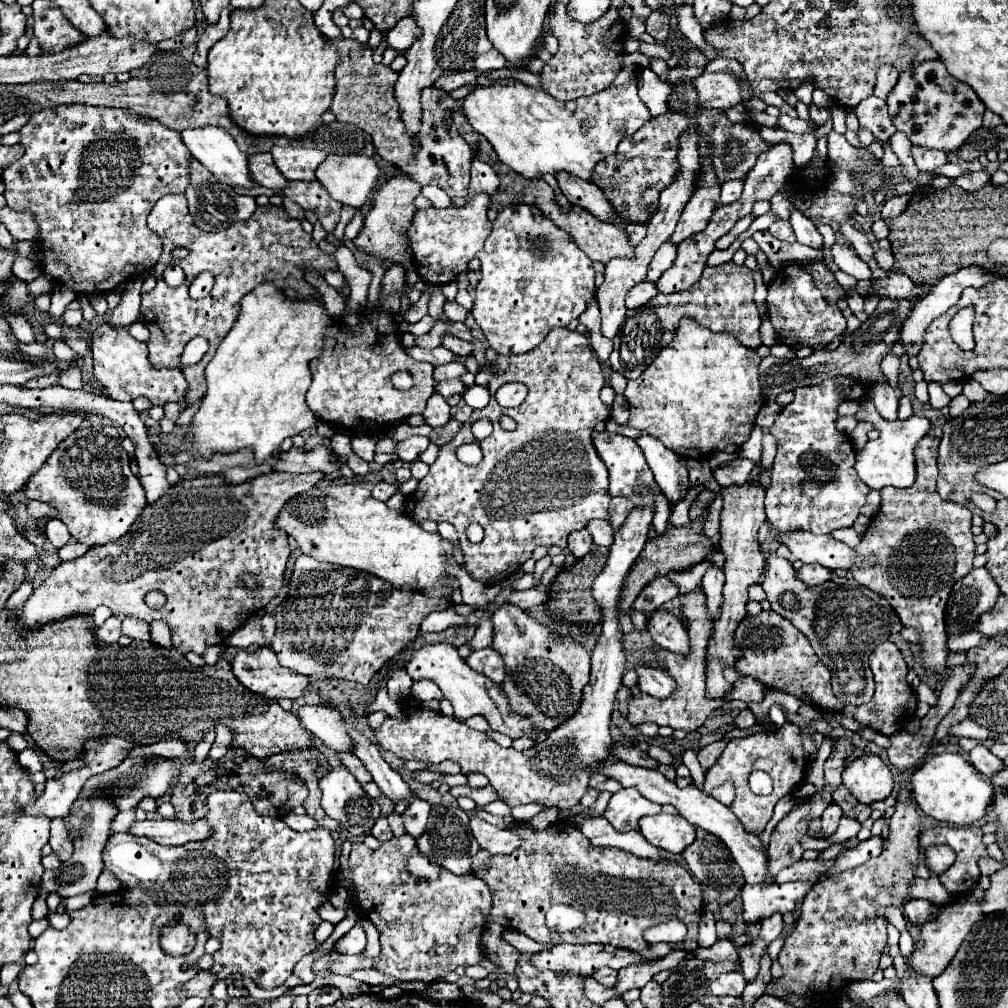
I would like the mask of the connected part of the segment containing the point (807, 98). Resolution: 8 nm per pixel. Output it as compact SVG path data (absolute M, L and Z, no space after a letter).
M804 83L802 87L798 87L798 89L794 91L794 95L796 95L796 99L802 101L804 105L810 105L810 103L812 103L812 91L814 91L812 83Z

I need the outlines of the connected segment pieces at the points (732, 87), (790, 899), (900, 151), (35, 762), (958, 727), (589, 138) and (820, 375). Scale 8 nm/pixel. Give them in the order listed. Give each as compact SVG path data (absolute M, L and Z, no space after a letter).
M724 71L724 73L702 73L696 77L698 81L698 101L702 107L716 107L716 109L730 109L742 103L740 97L740 77Z
M788 881L788 883L770 883L770 885L744 885L742 901L744 901L744 921L756 923L772 913L794 911L796 905L806 897L806 893L814 887L812 881Z
M896 131L892 137L890 137L890 147L892 147L892 151L896 153L896 157L900 159L900 165L904 167L904 171L906 173L902 173L904 177L906 177L906 181L914 181L916 177L918 177L918 169L916 169L916 165L914 165L914 159L912 159L912 153L910 153L910 141L908 141L908 137L906 137L906 133L902 133L902 131Z
M24 749L20 755L18 755L18 761L22 763L22 767L26 771L42 771L42 765L40 765L40 757L34 749Z
M964 719L962 723L956 723L950 729L950 735L956 735L956 737L972 737L972 739L980 739L980 741L986 741L986 739L994 739L996 737L994 731L982 729L980 725L974 725L974 721L970 721L970 719Z
M628 65L616 75L616 79L602 91L590 97L578 97L572 101L558 101L544 89L528 87L520 81L508 85L478 85L464 103L464 115L470 125L484 135L500 161L512 171L534 179L546 173L568 173L582 181L592 181L592 173L598 161L616 153L618 143L630 137L646 125L652 115L638 97L636 67Z
M882 297L874 315L868 317L858 333L854 333L852 337L844 339L834 351L822 349L822 351L814 351L810 357L806 359L778 359L778 357L764 357L760 363L760 377L762 377L762 391L768 399L776 397L782 391L794 391L796 387L804 387L804 385L816 385L822 383L824 379L832 379L832 377L850 377L862 385L872 385L876 383L876 379L882 375L880 371L880 361L884 359L884 355L890 351L890 347L898 341L898 329L902 325L902 321L906 319L906 313L910 313L914 305L906 305L906 301L892 301L888 297Z

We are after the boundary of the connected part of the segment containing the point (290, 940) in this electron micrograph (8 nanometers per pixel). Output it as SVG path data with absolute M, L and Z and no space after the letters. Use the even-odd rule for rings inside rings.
M214 791L214 793L210 793L208 799L206 799L206 817L204 819L214 829L214 833L204 841L190 841L190 843L184 843L180 847L162 847L156 841L150 841L148 837L136 837L136 835L130 835L130 833L112 833L108 837L108 841L106 841L104 851L102 851L104 867L116 875L116 879L122 883L122 887L128 887L128 889L140 887L144 891L152 891L152 889L160 887L164 891L164 895L168 895L174 903L178 903L178 905L182 905L186 909L200 911L204 915L204 929L208 931L208 937L214 937L214 939L220 941L220 949L214 953L214 965L210 967L210 973L216 979L226 979L232 973L240 973L244 977L250 977L258 987L262 987L266 991L272 991L272 989L280 987L292 975L294 965L304 955L312 953L314 947L316 947L314 931L322 921L320 915L318 915L318 909L336 891L336 885L334 885L334 859L336 859L334 857L334 849L336 849L334 839L330 837L330 831L324 829L324 827L314 829L314 831L306 831L306 833L298 833L298 831L292 831L290 827L286 827L286 823L282 819L256 815L256 811L254 811L250 799L246 797L246 793L236 793L236 791Z

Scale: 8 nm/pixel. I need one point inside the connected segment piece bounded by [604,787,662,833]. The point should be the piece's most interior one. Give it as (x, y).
(625, 808)

